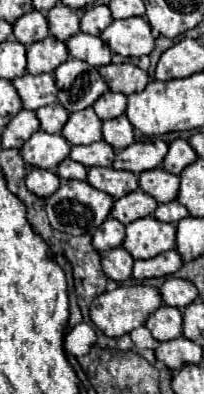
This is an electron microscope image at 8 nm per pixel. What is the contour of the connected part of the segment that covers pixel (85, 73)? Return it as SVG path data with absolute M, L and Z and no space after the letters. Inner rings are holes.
M69 58L55 70L55 84L59 88L57 100L67 112L93 106L95 100L109 90L97 68L75 58Z

